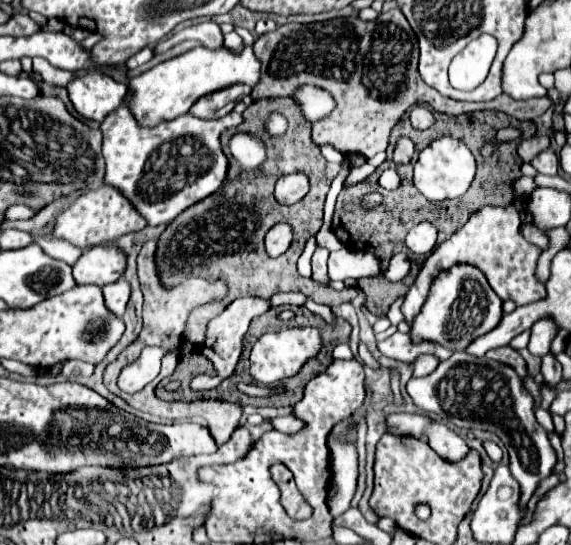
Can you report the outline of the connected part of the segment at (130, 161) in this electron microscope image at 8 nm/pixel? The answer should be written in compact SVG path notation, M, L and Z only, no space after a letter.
M123 102L101 124L103 156L107 162L105 182L119 188L149 226L169 224L183 210L207 198L223 184L227 174L227 156L221 150L219 136L241 122L243 116L237 112L219 120L201 120L191 114L183 114L175 120L147 128L137 124L129 104Z

